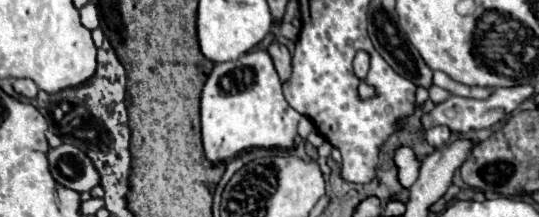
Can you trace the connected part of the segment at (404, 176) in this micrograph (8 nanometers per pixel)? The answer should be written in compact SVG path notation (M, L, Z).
M400 147L396 151L394 161L398 165L398 179L400 179L400 183L404 187L412 187L412 183L418 179L418 171L420 171L420 163L416 161L416 155L412 153L412 149Z

